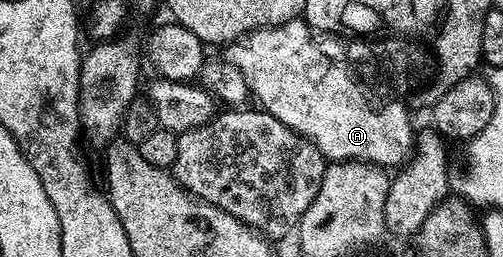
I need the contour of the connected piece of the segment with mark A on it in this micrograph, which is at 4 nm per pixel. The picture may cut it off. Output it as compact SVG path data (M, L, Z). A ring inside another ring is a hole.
M296 19L293 21L287 21L283 25L277 25L270 29L256 30L254 33L250 34L249 42L251 41L251 45L243 45L247 43L232 44L230 48L226 50L225 57L226 60L232 61L233 64L239 68L241 75L245 75L245 83L247 84L250 96L254 98L254 100L256 97L256 99L260 101L256 102L262 106L265 112L269 115L273 115L281 123L285 123L285 127L289 127L291 130L293 130L293 132L300 133L301 136L309 138L309 140L311 140L312 143L322 151L328 162L334 163L337 161L365 161L380 167L392 167L391 165L399 164L399 166L402 166L404 162L406 162L408 158L412 156L413 150L417 144L416 130L411 130L411 117L409 114L407 114L406 107L403 106L406 104L404 104L402 100L391 99L388 100L388 105L370 105L370 103L367 102L368 90L364 88L364 86L360 84L358 80L356 80L356 78L353 76L353 73L353 78L351 78L350 71L347 70L341 62L334 61L334 59L331 57L326 57L326 55L323 54L322 47L319 46L317 42L315 42L314 36L316 37L316 34L313 32L311 26L307 24L306 20Z

